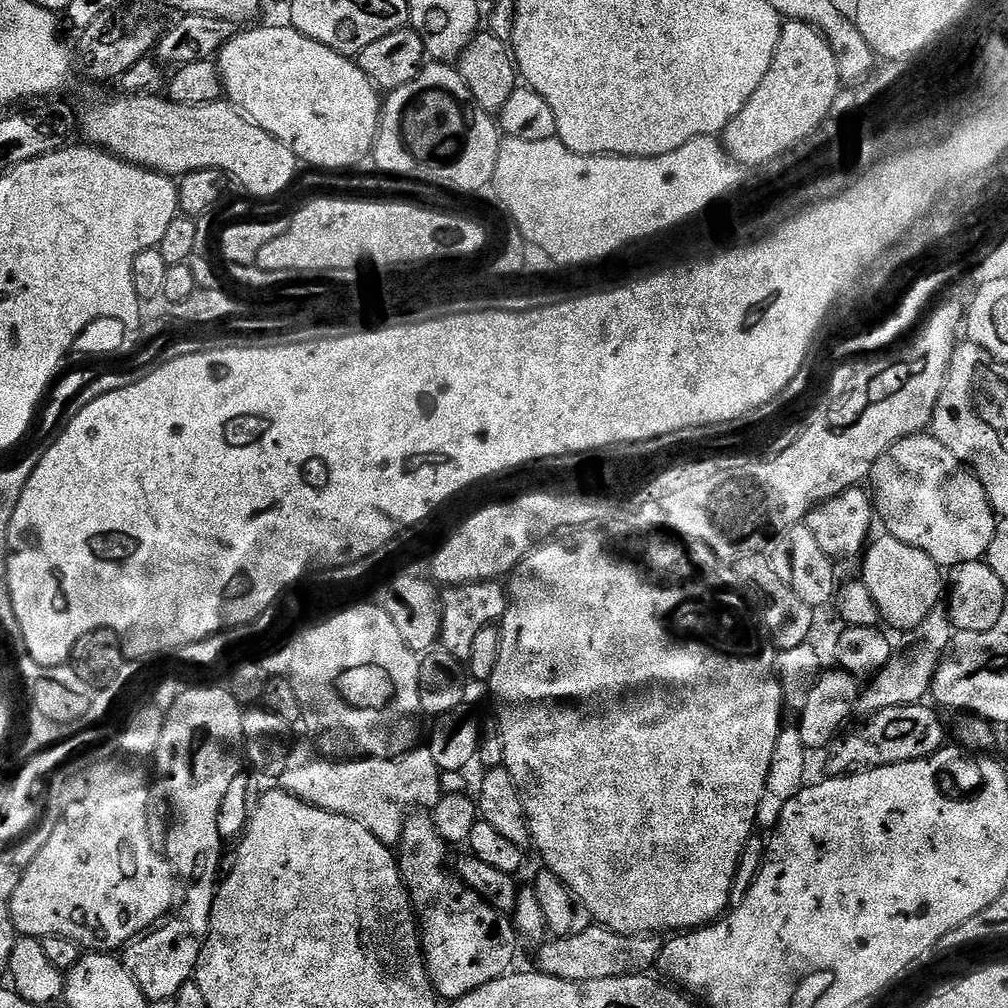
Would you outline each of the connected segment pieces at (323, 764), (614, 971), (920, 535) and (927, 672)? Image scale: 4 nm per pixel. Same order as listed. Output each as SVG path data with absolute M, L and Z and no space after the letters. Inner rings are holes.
M297 743L293 747L290 758L286 762L286 770L278 777L279 787L297 796L315 808L321 808L334 814L342 814L346 818L354 818L354 822L362 822L378 842L389 846L399 845L404 833L404 823L417 810L430 810L438 806L444 787L440 781L440 767L434 762L434 754L426 746L417 746L401 756L391 758L329 758L321 754L311 743Z
M593 926L582 930L582 934L574 938L552 938L541 943L540 957L537 958L535 967L547 976L575 984L598 982L602 978L643 976L657 967L662 944L656 940L659 939L652 934L624 936L620 932L611 932L608 928Z
M921 434L900 440L872 467L871 484L874 508L879 523L881 520L888 527L885 528L887 535L906 542L906 546L922 550L922 554L930 554L932 561L940 565L941 569L951 570L960 564L987 557L998 517L975 474L958 458L954 458L954 454L950 454L950 450L946 450L946 446L942 446L935 436Z
M937 606L928 617L907 633L904 649L893 651L890 662L878 675L873 676L870 683L861 691L860 700L856 704L856 712L867 718L874 712L889 708L895 704L919 704L932 691L934 676L940 664L948 655L952 647L954 629L952 619L948 616L948 609Z

